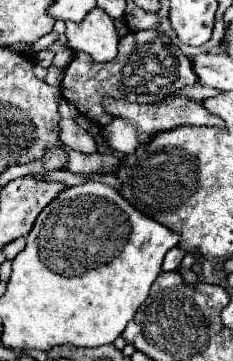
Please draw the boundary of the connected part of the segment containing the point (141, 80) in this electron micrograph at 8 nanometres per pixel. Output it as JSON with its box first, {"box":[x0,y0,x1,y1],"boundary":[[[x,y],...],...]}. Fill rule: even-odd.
{"box":[62,31,198,125],"boundary":[[[138,31],[138,33],[128,33],[126,37],[122,37],[118,41],[118,55],[116,59],[108,61],[108,63],[96,63],[88,53],[76,53],[72,63],[66,67],[64,71],[64,79],[62,79],[62,95],[68,103],[76,105],[76,109],[88,117],[90,121],[98,123],[98,125],[108,125],[112,121],[112,117],[108,113],[104,113],[102,109],[102,99],[104,97],[124,97],[128,95],[128,101],[136,101],[136,103],[160,103],[164,97],[176,93],[182,87],[194,85],[198,81],[198,75],[192,67],[192,59],[186,57],[178,45],[172,45],[172,41],[168,39],[168,35],[160,33],[160,31]]]}

